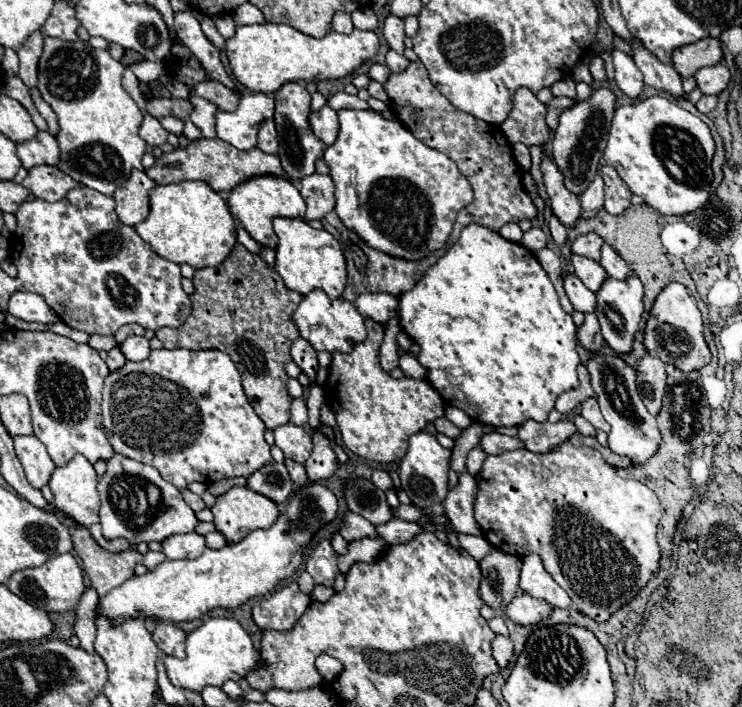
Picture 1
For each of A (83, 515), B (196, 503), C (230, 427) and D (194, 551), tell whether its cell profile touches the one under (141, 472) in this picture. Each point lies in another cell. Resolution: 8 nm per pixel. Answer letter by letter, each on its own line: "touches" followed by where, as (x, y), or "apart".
A: touches (99, 500)
B: touches (186, 503)
C: touches (152, 466)
D: touches (177, 534)

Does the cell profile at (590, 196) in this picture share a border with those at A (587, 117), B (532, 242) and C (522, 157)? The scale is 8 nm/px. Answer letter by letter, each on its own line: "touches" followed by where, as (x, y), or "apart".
A: touches (589, 184)
B: apart
C: apart

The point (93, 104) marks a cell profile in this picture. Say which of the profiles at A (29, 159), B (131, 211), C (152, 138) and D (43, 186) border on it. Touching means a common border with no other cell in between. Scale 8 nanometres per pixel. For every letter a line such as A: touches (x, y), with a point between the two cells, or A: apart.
A: touches (59, 150)
B: touches (127, 179)
C: touches (139, 134)
D: touches (67, 175)

